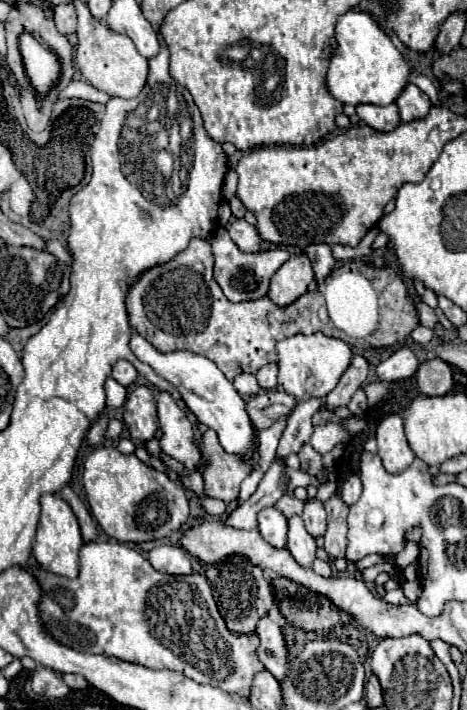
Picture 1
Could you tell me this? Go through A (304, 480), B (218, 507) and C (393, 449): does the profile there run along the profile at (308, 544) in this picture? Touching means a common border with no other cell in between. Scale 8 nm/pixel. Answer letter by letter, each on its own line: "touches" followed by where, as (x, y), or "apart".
A: apart
B: apart
C: apart

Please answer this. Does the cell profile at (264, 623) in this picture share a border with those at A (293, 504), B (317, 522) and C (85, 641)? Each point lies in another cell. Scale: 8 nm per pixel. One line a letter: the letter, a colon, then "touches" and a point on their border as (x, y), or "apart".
A: apart
B: apart
C: touches (256, 650)

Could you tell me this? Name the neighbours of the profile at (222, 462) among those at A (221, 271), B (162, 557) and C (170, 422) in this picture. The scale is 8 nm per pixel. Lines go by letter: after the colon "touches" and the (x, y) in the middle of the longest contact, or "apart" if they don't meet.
A: apart
B: apart
C: touches (200, 453)

